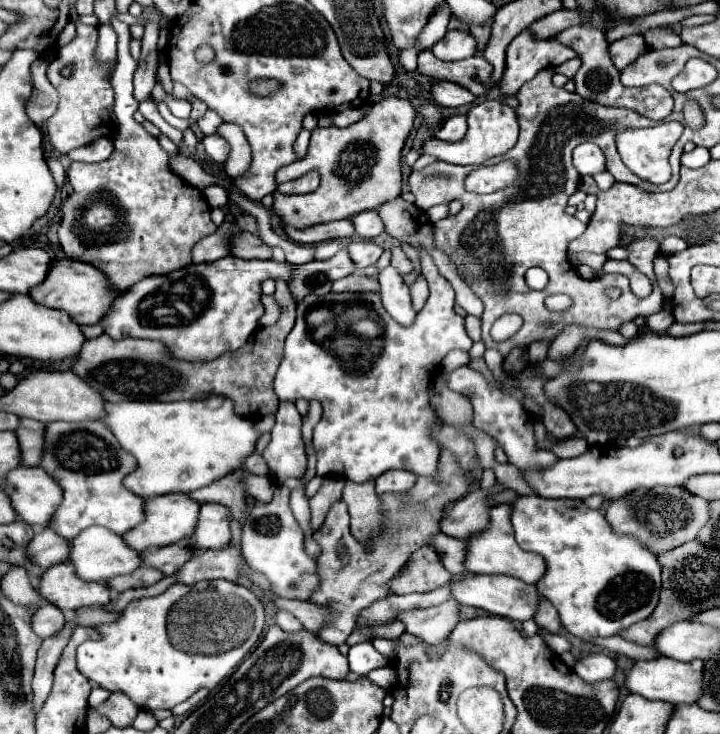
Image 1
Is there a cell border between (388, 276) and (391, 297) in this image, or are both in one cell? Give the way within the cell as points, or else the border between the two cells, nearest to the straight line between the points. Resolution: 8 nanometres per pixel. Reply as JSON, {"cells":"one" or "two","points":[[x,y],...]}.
{"cells":"one","points":[[387,287]]}

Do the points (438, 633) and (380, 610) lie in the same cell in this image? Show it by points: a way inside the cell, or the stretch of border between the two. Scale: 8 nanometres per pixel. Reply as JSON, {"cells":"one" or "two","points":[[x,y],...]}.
{"cells":"two","points":[[397,619],[397,617],[402,612],[412,611],[413,609],[426,609],[429,607],[440,605],[441,603],[447,602],[448,600],[452,600]]}

